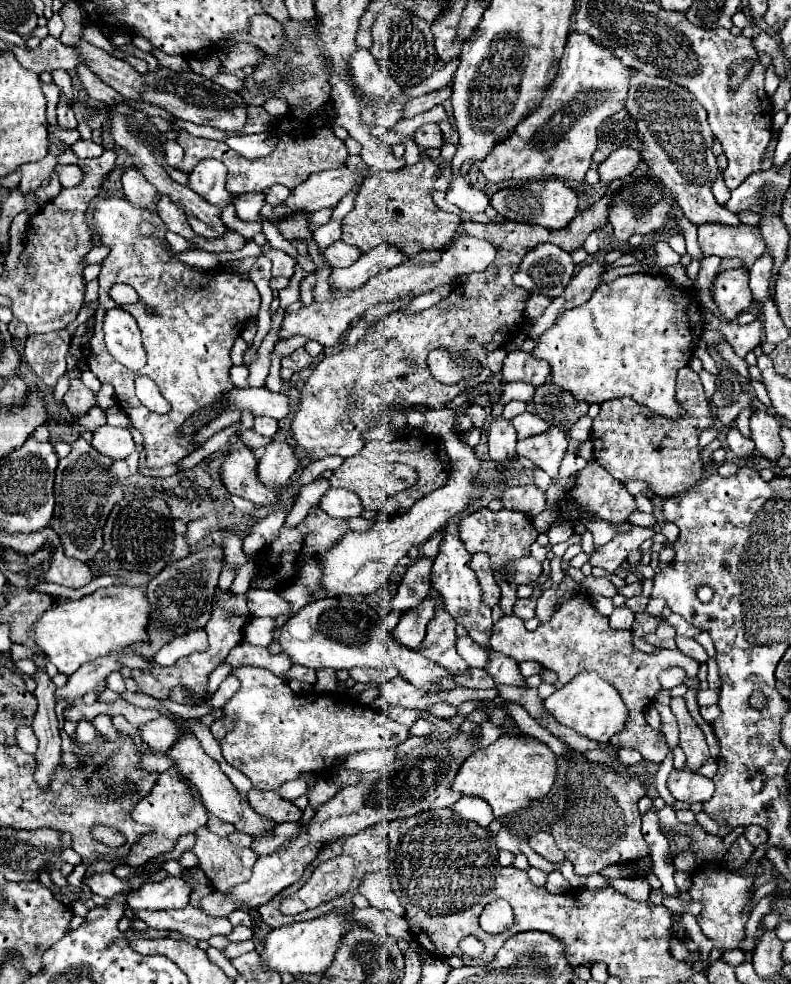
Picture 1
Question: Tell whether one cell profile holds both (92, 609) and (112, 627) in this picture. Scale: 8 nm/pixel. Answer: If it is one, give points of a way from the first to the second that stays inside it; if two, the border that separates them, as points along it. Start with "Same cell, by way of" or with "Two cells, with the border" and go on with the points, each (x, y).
Same cell, by way of (96, 620)

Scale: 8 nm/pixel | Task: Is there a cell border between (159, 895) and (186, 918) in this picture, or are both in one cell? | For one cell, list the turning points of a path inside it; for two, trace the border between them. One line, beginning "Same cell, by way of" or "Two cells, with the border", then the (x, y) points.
Two cells, with the border (132, 912), (137, 912), (140, 910), (168, 911), (171, 909), (182, 909), (189, 905)

